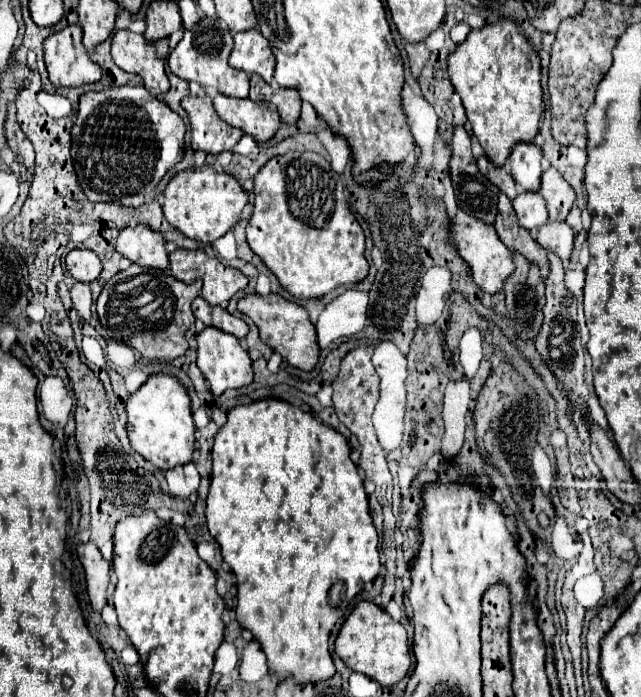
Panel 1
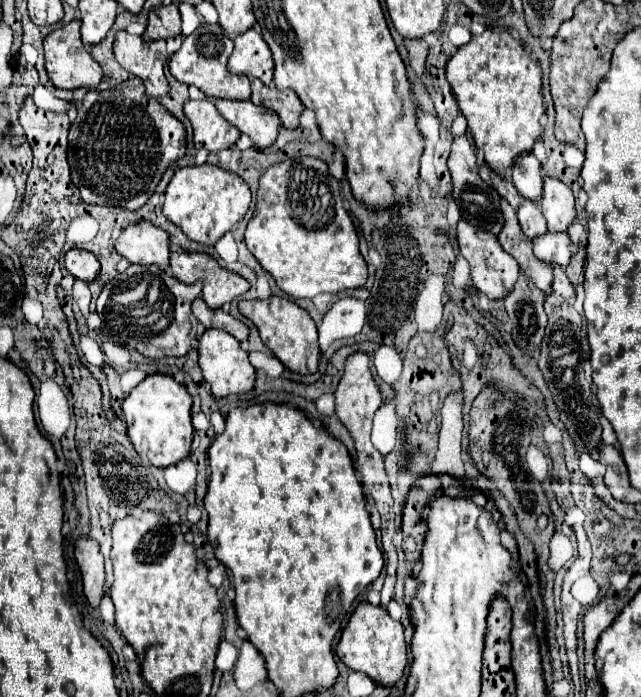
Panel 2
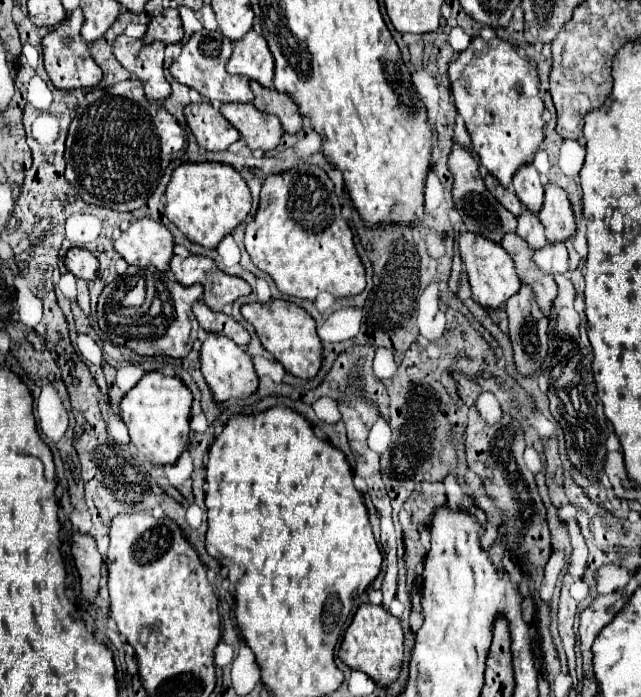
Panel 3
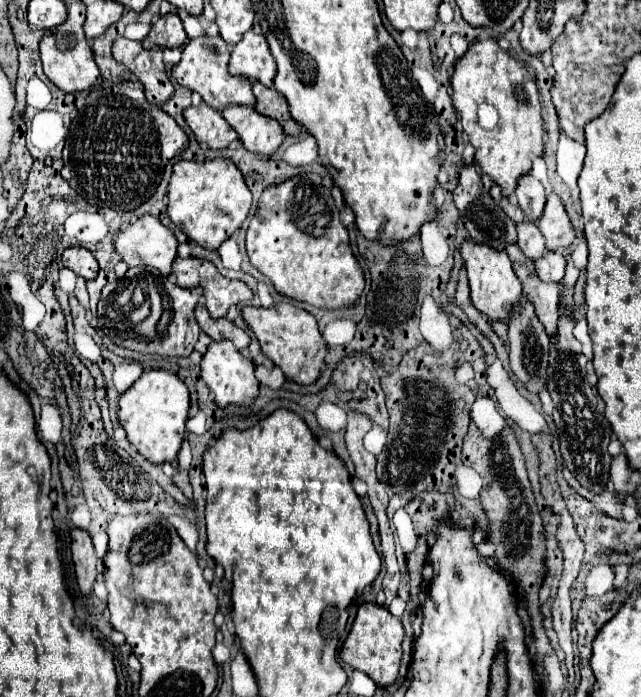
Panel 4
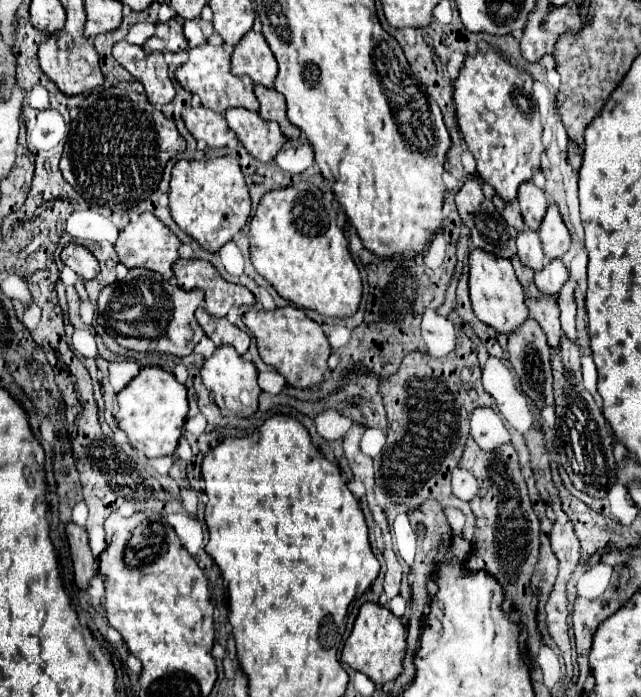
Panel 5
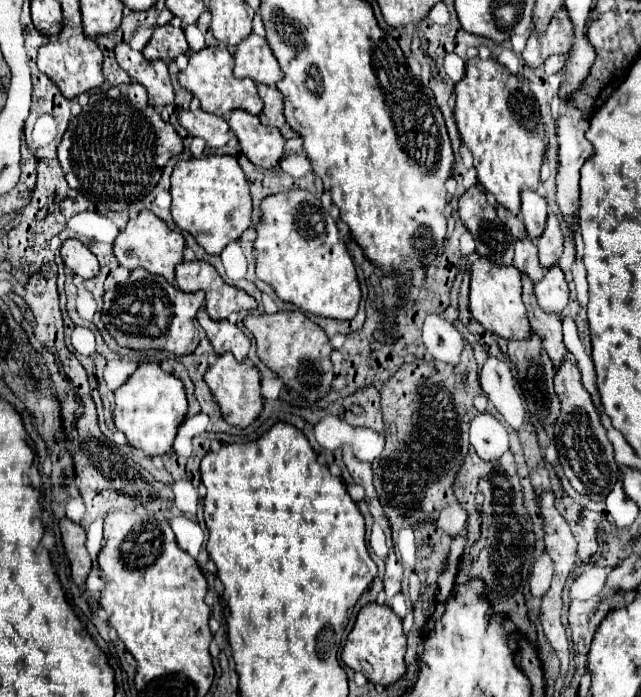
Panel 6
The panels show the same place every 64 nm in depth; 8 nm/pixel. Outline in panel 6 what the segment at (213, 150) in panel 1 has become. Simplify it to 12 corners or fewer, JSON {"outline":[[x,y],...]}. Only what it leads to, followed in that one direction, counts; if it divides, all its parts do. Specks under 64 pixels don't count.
{"outline":[[204,110],[178,114],[180,126],[208,146],[224,146],[230,126]]}

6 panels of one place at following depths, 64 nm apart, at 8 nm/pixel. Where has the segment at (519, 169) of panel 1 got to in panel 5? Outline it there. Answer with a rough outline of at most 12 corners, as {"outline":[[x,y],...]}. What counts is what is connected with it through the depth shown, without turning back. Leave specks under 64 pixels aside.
{"outline":[[526,182],[518,190],[524,224],[538,230],[548,210],[546,194]]}

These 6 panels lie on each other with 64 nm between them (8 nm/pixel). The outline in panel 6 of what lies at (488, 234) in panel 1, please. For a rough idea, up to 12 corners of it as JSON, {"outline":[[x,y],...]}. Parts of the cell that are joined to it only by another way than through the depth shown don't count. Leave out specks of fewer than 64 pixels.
{"outline":[[474,260],[470,312],[506,340],[530,336],[520,272]]}

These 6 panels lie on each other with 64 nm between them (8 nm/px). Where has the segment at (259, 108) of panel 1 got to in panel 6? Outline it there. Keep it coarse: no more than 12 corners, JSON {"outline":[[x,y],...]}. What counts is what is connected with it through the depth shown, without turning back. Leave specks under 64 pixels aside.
{"outline":[[234,110],[244,156],[260,168],[278,168],[284,138],[258,116]]}

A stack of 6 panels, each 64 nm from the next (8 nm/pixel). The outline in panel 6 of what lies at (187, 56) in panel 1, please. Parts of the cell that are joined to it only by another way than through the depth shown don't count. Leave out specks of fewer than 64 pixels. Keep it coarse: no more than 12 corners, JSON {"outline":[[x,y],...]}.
{"outline":[[228,48],[190,54],[178,80],[204,112],[260,114],[256,84]]}

